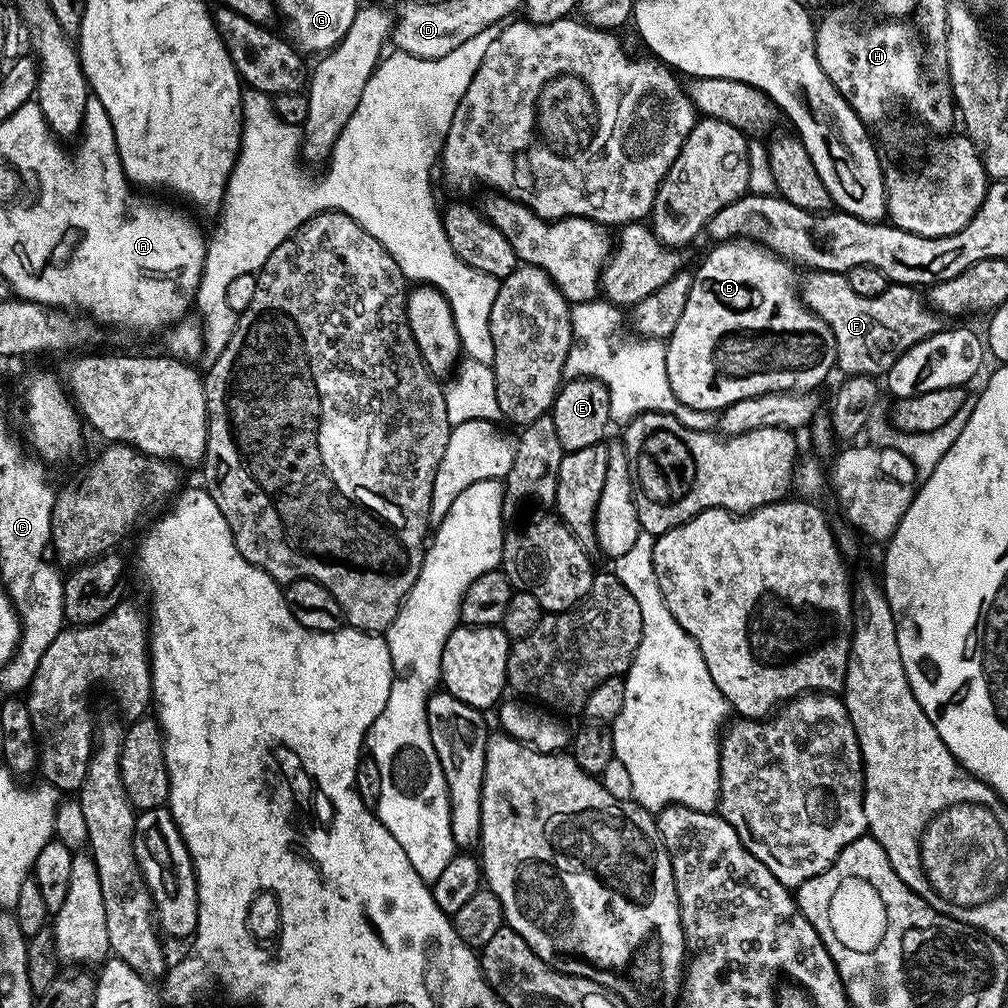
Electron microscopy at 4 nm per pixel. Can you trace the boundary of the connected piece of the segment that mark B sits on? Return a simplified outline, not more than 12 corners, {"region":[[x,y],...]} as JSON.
{"region":[[743,238],[695,269],[666,341],[686,406],[819,389],[834,334]]}

